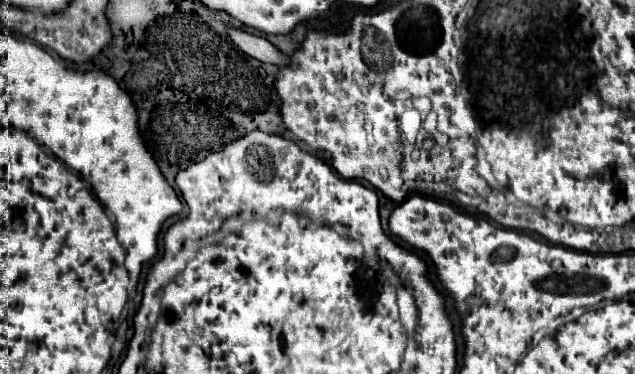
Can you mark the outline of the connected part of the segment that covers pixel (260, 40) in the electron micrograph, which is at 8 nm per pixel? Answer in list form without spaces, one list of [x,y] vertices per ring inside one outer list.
[[[232,25],[226,27],[228,37],[250,57],[256,57],[264,63],[272,63],[272,65],[284,65],[288,61],[288,57],[284,57],[270,41],[266,41],[264,37],[252,35],[244,29],[234,29]]]

